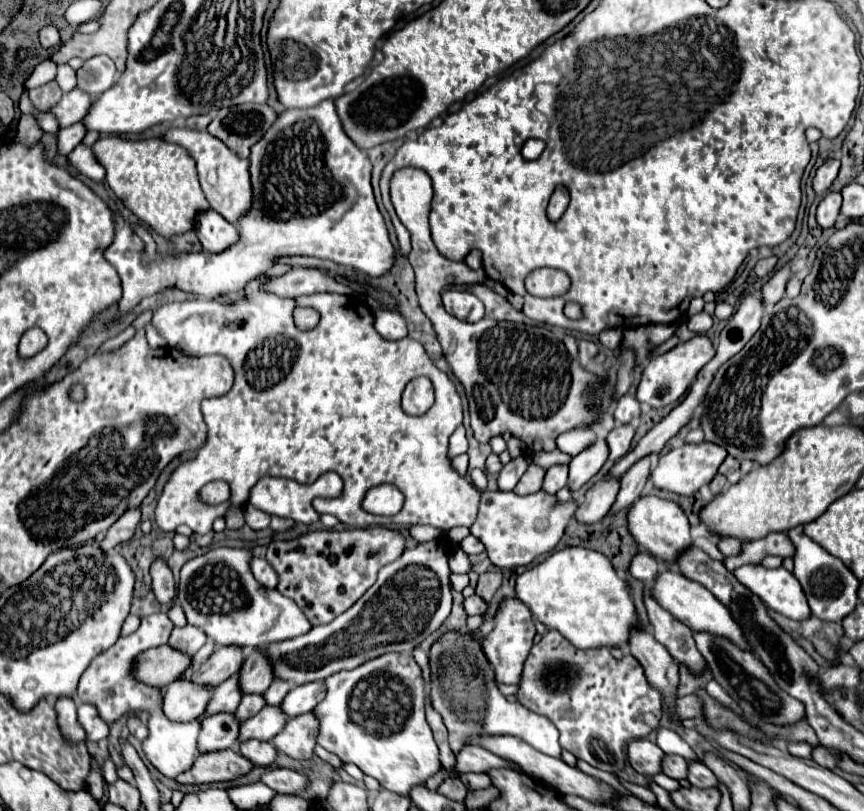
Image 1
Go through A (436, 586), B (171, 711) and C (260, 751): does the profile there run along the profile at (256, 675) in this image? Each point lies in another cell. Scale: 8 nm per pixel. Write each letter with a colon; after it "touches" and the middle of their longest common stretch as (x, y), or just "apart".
A: touches (268, 661)
B: apart
C: apart

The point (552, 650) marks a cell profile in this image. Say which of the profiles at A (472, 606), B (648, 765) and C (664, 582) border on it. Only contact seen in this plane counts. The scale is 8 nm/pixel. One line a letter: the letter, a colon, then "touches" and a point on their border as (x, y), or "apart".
A: apart
B: touches (628, 746)
C: apart

